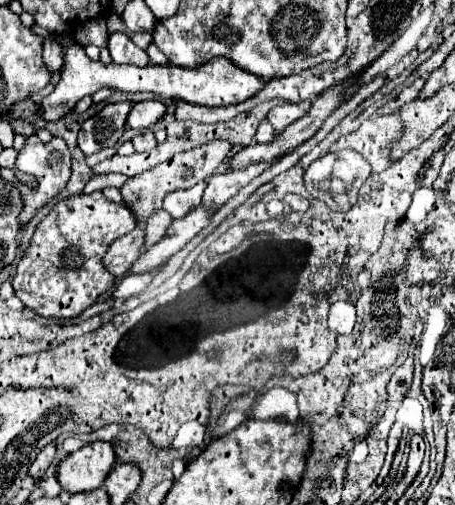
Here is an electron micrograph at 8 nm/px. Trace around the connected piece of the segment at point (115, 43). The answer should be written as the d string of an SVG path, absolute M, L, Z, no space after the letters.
M113 32L109 36L109 52L115 64L135 64L135 66L147 66L149 56L145 50L133 44L133 40L125 32Z

